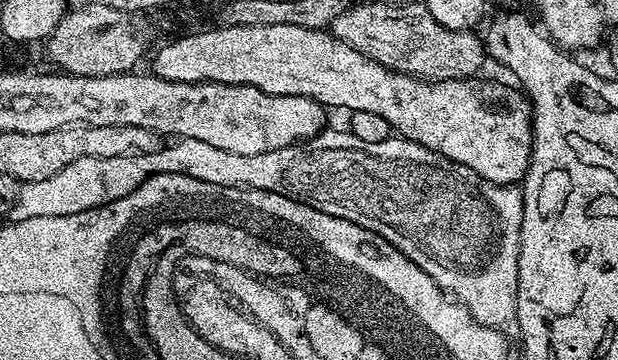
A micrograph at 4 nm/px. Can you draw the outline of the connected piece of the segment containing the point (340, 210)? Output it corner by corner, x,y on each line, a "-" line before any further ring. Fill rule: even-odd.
326,128
304,143
288,145
279,151
267,151
263,155
235,155
203,143
203,139
177,139
169,149
169,165
165,165
165,153
135,153
129,157
80,157
63,171
47,175
47,179
26,181
17,190
16,212
27,219
39,215
75,215
79,211
94,209
100,205
121,199
135,187
142,185
154,173
189,173
195,179
215,183
222,187
262,189
281,193
305,202
321,213
359,223
364,229
375,231
387,239
411,263
415,263
450,298
461,302
473,317
475,311
487,313
487,327
500,329
509,335
517,329
517,268
519,267
519,243
523,223
522,190
517,185
497,185
479,176
471,167
455,163
441,153
431,151
400,135
393,135
385,142
365,143
348,132
337,134

